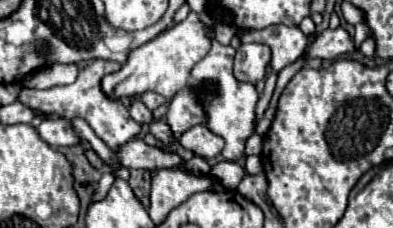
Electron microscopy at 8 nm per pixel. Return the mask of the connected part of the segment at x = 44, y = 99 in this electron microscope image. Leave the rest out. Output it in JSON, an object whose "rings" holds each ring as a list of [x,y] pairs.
{"rings":[[[94,60],[90,64],[86,64],[84,68],[80,68],[78,78],[74,84],[68,86],[52,86],[46,90],[32,90],[32,88],[24,88],[20,92],[20,102],[34,108],[34,110],[42,110],[48,114],[56,114],[62,118],[82,118],[90,124],[90,128],[96,132],[96,136],[100,140],[104,140],[104,144],[108,144],[108,148],[120,148],[126,142],[134,140],[140,134],[140,124],[134,122],[128,114],[128,108],[122,104],[122,100],[110,100],[104,92],[102,92],[102,78],[106,74],[118,72],[122,68],[120,62],[110,62],[110,60]]]}

